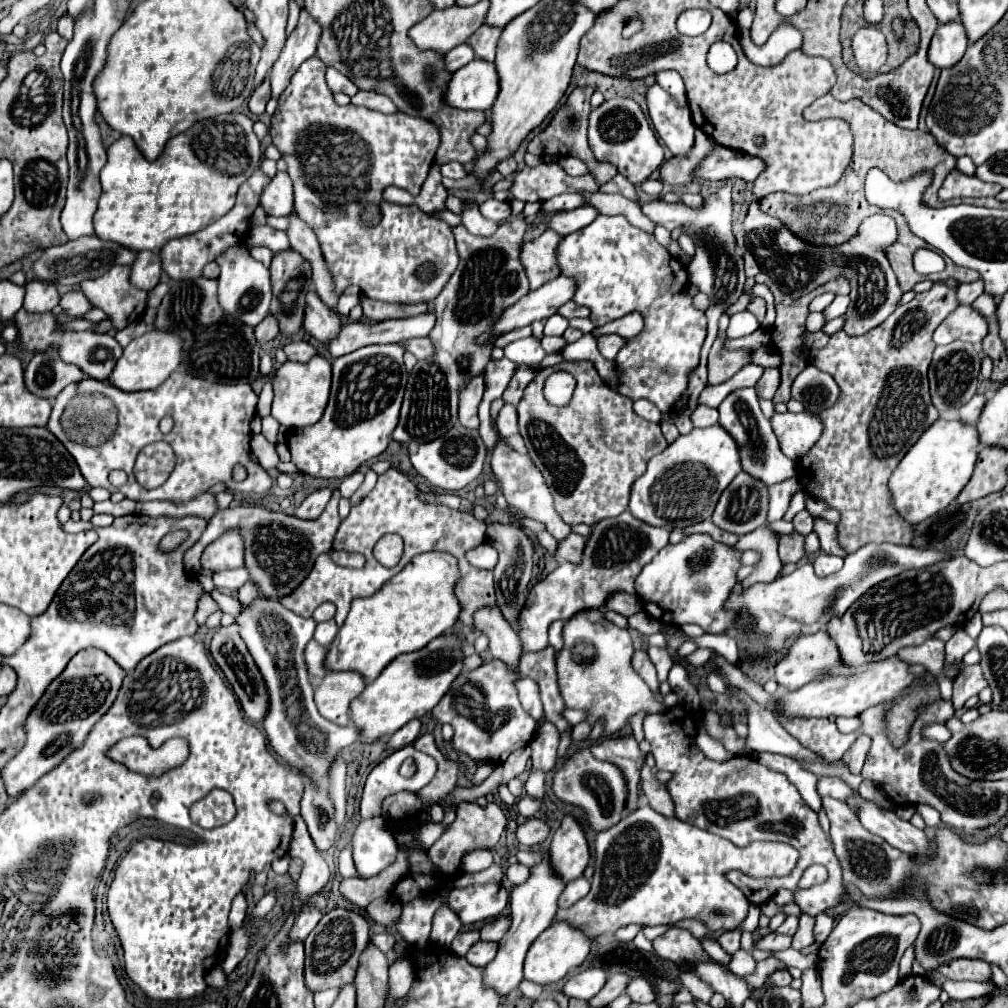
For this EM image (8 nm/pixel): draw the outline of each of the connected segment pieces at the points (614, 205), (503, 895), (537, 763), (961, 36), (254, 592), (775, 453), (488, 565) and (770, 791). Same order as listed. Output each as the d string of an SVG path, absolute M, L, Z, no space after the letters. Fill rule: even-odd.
M584 191L582 197L588 203L592 203L604 215L624 215L628 221L632 221L632 225L636 225L636 227L640 227L644 231L650 231L650 233L654 231L654 223L648 221L648 217L642 215L640 207L636 203L632 203L630 199L626 199L626 197L600 193L600 191L594 191L594 193Z
M470 885L466 889L452 889L448 907L460 915L462 925L474 925L492 919L504 911L508 903L508 889L504 885Z
M546 721L540 729L538 735L530 741L532 747L532 769L536 771L552 771L556 767L556 749L560 743L560 733L554 723Z
M950 21L948 25L940 25L932 37L928 49L928 61L938 67L952 67L956 65L968 47L968 37L960 21Z
M248 581L248 583L238 591L237 596L242 605L250 605L258 596L258 589L252 585L252 581Z
M742 387L732 391L726 399L718 407L719 424L724 425L724 429L728 429L728 433L736 439L738 447L740 447L740 459L742 459L742 469L746 473L750 473L752 477L764 481L766 485L774 485L774 483L782 483L788 477L796 475L796 465L780 451L778 439L772 431L770 421L762 415L760 405L758 405L758 395L754 391L754 387ZM740 407L740 415L732 415L732 411L736 411Z
M482 543L476 549L468 551L466 557L474 567L488 569L488 571L492 571L498 562L498 552L488 543Z
M672 707L662 715L646 715L644 717L644 735L646 735L646 741L652 745L652 755L656 759L656 767L660 771L672 771L674 773L674 777L668 781L668 791L674 799L678 819L682 819L686 823L692 823L700 829L706 829L714 835L720 835L720 837L724 837L724 839L728 839L728 841L732 841L734 845L740 845L740 847L750 845L752 841L780 841L780 843L792 845L800 853L800 859L798 859L796 867L792 869L792 873L788 877L754 879L754 877L748 877L746 873L740 873L740 871L734 871L732 875L728 875L728 879L746 895L746 899L750 903L754 903L754 905L766 903L770 897L774 897L774 893L778 889L790 889L794 893L794 901L808 915L818 915L818 913L838 905L838 899L842 897L844 889L842 889L842 871L840 871L838 859L832 851L832 843L830 843L828 835L824 833L824 829L820 827L818 813L812 811L806 805L806 801L800 797L798 789L786 779L786 775L762 767L752 757L732 757L724 763L716 763L716 761L706 759L694 743L694 739L696 739L694 717L684 707ZM810 865L824 865L828 869L828 879L822 885L816 885L816 887L810 887L810 889L800 889L798 881Z

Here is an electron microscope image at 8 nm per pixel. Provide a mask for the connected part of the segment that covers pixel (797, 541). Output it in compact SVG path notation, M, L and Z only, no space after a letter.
M800 533L782 535L780 545L778 545L778 555L784 565L798 563L804 557L804 537Z

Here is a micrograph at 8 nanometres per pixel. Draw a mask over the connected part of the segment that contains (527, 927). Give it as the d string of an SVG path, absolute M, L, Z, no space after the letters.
M546 849L546 851L542 851L542 861L538 865L530 867L530 877L522 885L516 885L510 891L512 925L510 925L510 931L500 941L498 955L484 969L484 985L496 989L502 997L506 997L514 989L518 989L518 983L522 981L522 965L524 965L530 945L542 931L546 931L556 921L554 917L558 911L558 897L562 895L566 883L550 865L552 865L550 851Z

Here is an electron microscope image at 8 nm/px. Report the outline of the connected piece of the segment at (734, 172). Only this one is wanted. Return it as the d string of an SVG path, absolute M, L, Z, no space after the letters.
M714 143L714 151L702 161L698 169L698 179L710 181L726 181L726 179L742 179L742 181L756 181L764 171L764 161L760 157L752 157L748 153L740 153L736 149L726 149Z

